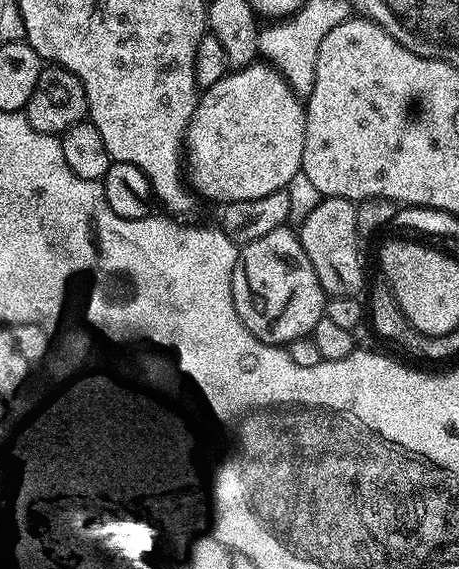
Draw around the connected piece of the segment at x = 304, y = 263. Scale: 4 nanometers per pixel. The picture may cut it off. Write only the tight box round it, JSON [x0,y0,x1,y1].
[232,226,326,347]

